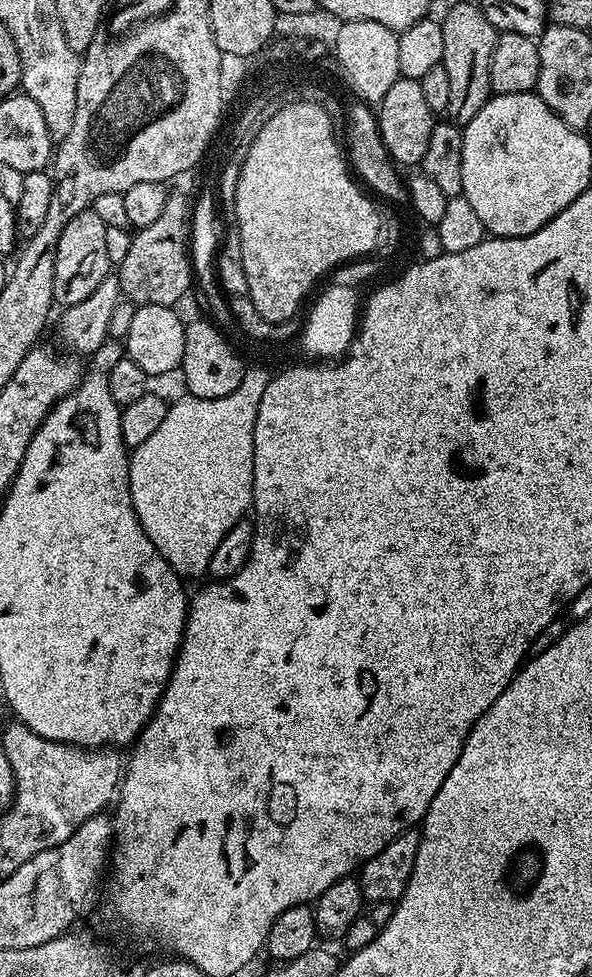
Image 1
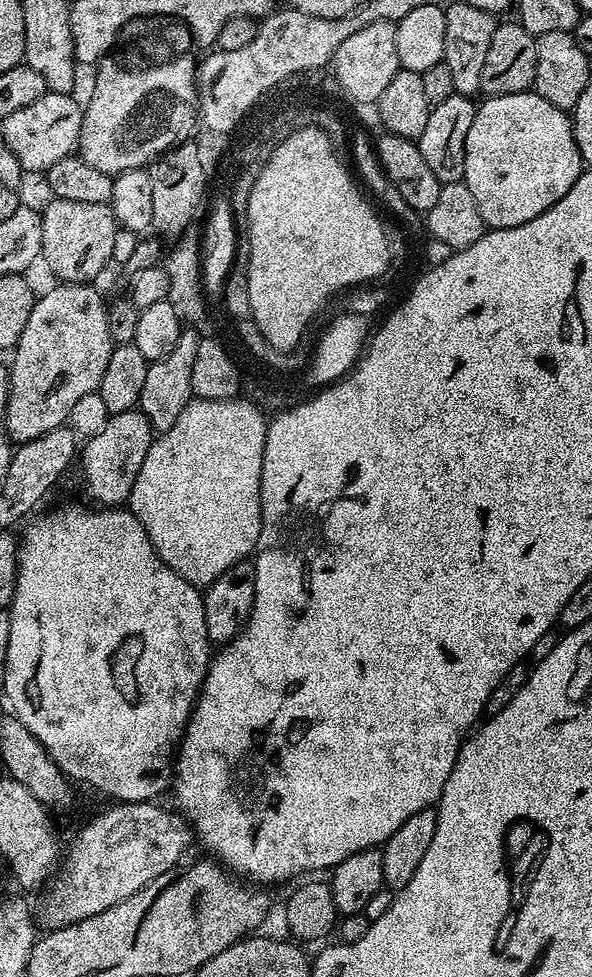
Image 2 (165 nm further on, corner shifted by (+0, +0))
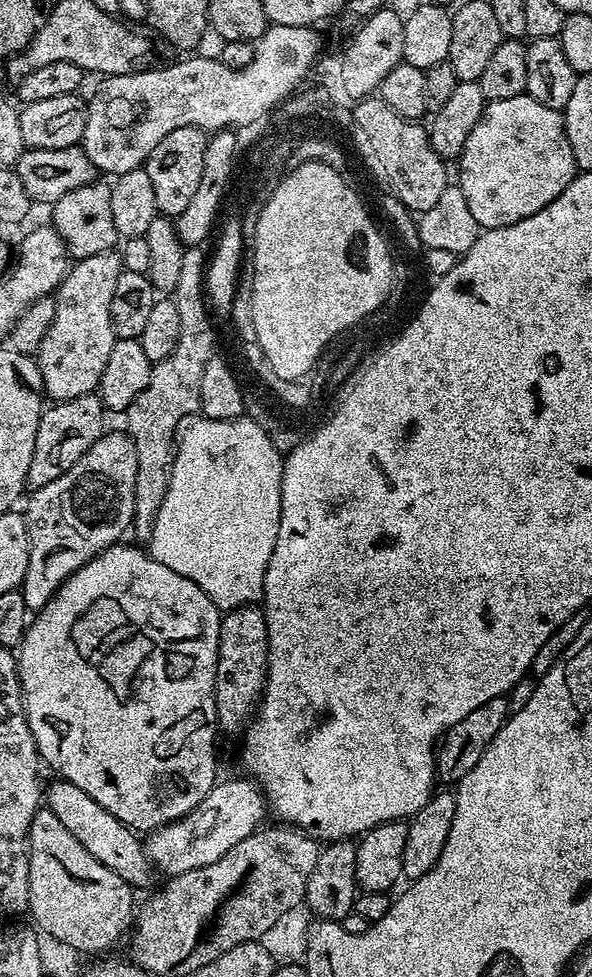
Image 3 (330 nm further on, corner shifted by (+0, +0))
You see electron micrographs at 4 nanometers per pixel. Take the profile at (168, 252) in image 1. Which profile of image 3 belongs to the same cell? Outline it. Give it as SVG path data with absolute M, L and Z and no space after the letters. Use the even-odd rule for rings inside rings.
M192 124L175 128L166 134L166 138L162 138L162 142L158 142L158 146L154 146L144 161L142 167L146 174L150 174L150 182L154 185L154 202L159 215L175 218L182 214L182 210L186 210L186 206L190 206L202 182L202 162L207 141L208 136L203 128L196 128Z

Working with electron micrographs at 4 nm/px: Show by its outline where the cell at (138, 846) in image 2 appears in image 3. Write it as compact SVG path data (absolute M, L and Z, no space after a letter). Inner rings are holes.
M221 779L210 790L210 794L206 794L206 798L202 798L202 802L198 802L198 806L190 810L190 814L147 833L148 856L159 871L161 868L165 872L165 877L186 874L190 870L210 866L210 862L218 862L218 858L222 858L226 850L234 850L238 842L261 827L260 819L266 813L264 794L255 779L243 779Z

